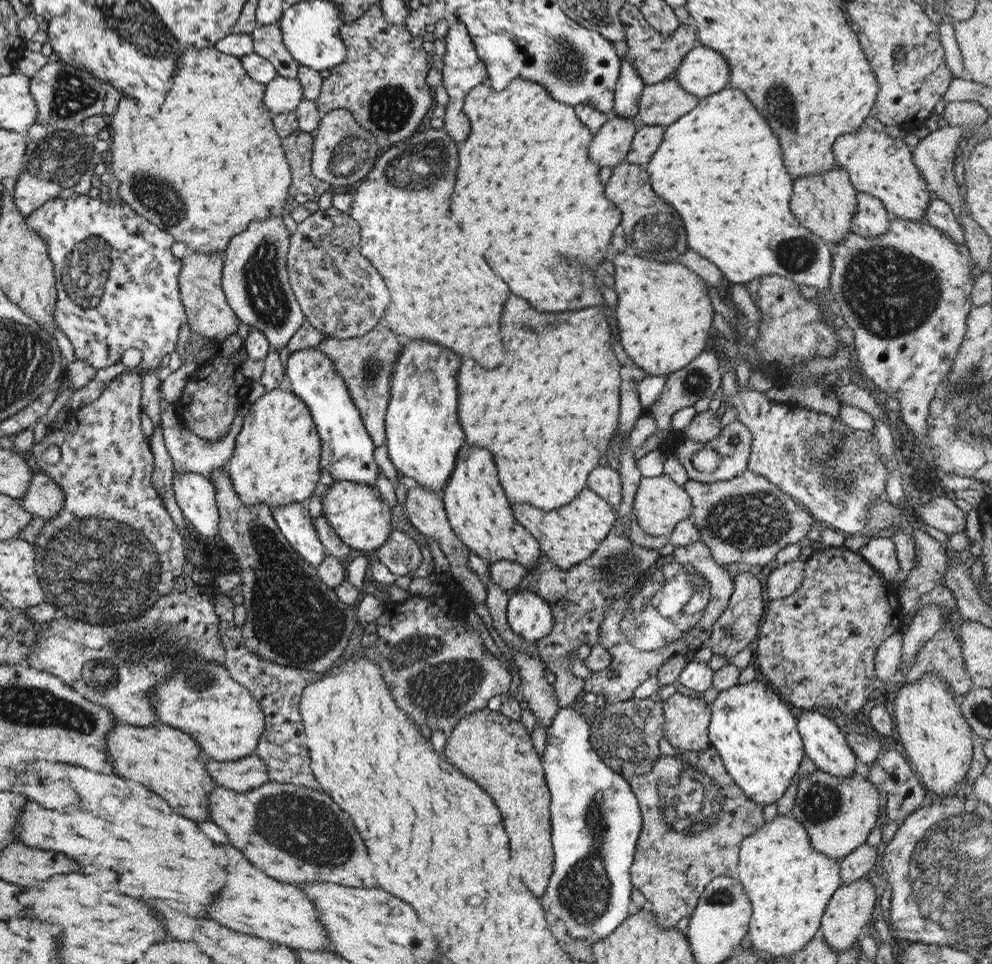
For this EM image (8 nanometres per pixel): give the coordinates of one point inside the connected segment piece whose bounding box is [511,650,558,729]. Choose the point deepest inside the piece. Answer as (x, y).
(540, 697)

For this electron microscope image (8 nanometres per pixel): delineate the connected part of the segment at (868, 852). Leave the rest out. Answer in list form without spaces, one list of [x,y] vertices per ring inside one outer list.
[[[861,844],[853,852],[847,853],[839,860],[839,885],[847,886],[857,878],[866,876],[871,868],[875,867],[875,859],[880,854],[880,848]]]

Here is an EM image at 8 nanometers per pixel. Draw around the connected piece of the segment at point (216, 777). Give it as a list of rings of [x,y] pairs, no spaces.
[[[249,755],[238,760],[219,762],[206,758],[205,770],[215,784],[233,792],[245,792],[268,782],[267,768],[257,756]]]

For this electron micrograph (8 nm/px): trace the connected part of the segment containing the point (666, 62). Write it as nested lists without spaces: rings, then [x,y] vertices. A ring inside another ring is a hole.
[[[623,3],[618,13],[618,18],[623,28],[625,49],[625,60],[635,70],[636,76],[644,85],[655,84],[667,79],[669,74],[677,69],[683,55],[687,54],[697,44],[696,33],[693,24],[681,25],[669,36],[661,37],[642,18],[637,6]]]

